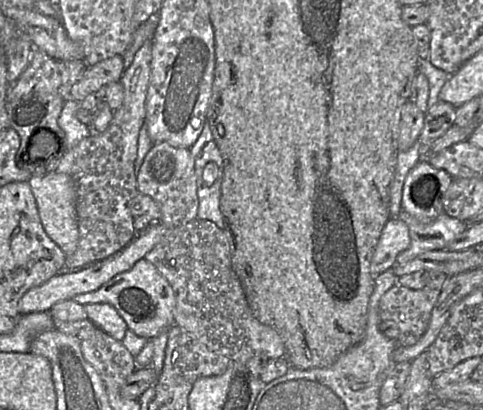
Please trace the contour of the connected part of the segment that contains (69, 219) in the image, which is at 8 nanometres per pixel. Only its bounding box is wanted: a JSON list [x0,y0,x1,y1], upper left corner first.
[28,171,79,256]

